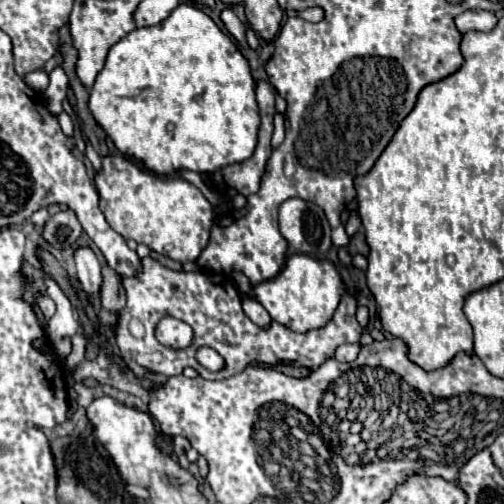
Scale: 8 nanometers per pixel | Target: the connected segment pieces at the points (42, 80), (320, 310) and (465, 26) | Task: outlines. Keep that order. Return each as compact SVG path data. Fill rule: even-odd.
M35 70L33 74L27 74L27 76L23 76L25 78L25 82L29 84L29 86L33 86L33 90L37 90L37 92L43 92L45 88L47 88L47 84L49 84L49 74L45 72L45 70Z
M291 254L285 258L281 272L275 278L257 284L251 294L263 304L273 320L289 326L295 332L307 332L321 328L331 320L345 290L347 284L343 282L341 272L331 260L319 262L307 254Z
M465 10L455 18L455 26L459 32L469 32L469 30L493 30L497 24L497 16L487 12L487 10Z

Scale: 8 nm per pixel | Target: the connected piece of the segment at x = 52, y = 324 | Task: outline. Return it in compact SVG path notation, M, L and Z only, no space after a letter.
M47 276L45 284L47 284L47 290L49 290L49 296L57 304L57 312L47 322L49 340L55 348L55 352L61 358L65 358L71 352L71 336L77 332L77 320L73 316L73 308L71 308L69 298L63 294L63 290L57 286L57 282L51 276Z

